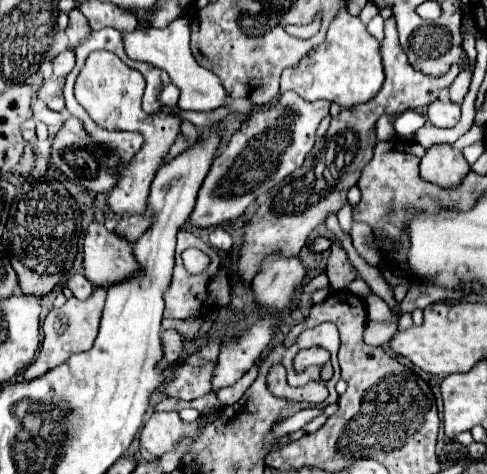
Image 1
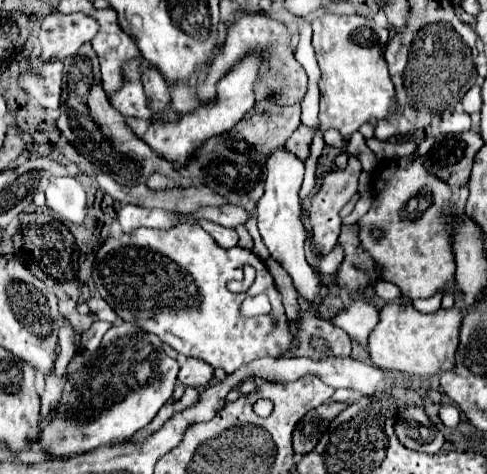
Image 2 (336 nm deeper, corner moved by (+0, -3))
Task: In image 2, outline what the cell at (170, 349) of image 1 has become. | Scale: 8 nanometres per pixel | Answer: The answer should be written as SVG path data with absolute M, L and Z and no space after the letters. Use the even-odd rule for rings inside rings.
M187 357L179 369L179 381L187 387L207 385L211 381L211 377L213 377L213 367L209 367L207 363L203 363L195 357Z

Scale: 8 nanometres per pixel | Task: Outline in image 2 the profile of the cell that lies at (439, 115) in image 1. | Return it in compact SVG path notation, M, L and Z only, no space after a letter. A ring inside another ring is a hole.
M449 113L441 119L439 123L439 131L441 133L461 133L461 131L467 131L471 127L471 117L467 113Z

